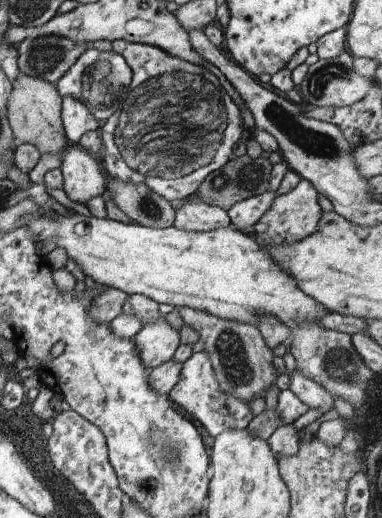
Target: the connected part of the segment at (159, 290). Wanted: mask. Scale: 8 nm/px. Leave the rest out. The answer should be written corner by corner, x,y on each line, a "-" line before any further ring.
71,211
71,216
60,216
57,220
48,220
41,216
38,221
29,220
26,226
33,232
31,240
41,242
53,240
58,248
67,250
67,257
73,258
85,276
92,278
95,283
103,284
107,288
118,289
126,294
142,295
157,304
169,304
174,307
197,308
207,314
237,320
237,322
249,322
257,325
259,316
271,314
276,320
291,326
293,322
317,322
323,317
325,307
303,293
297,285
297,280
281,270
273,258
267,254
265,248
261,248
251,233
243,233
232,225
226,228
217,228
208,232
185,231
179,228
147,228
138,223
124,224
110,220
109,218
86,218
81,214

